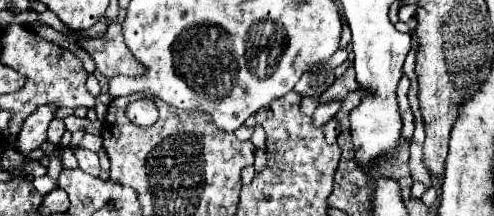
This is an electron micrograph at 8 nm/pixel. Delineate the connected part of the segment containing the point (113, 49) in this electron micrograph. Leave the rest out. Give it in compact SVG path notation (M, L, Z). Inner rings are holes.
M118 21L110 23L108 31L104 33L104 37L84 39L82 47L94 57L96 69L108 79L112 79L116 75L138 77L144 71L142 63L126 47L124 35L120 31L120 23Z

